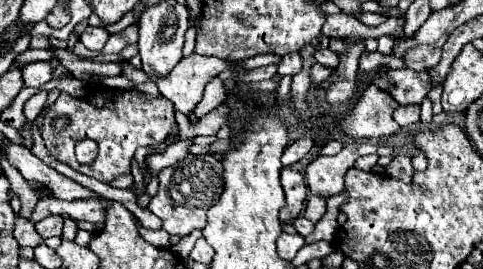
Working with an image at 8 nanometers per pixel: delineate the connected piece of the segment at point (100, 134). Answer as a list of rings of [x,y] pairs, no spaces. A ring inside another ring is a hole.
[[[105,88],[105,94],[107,94],[107,104],[99,108],[99,106],[93,106],[87,98],[79,98],[79,96],[61,92],[59,98],[55,100],[55,104],[41,112],[41,118],[43,118],[41,136],[45,140],[47,150],[57,160],[65,162],[67,166],[71,166],[87,176],[97,178],[101,182],[111,182],[123,174],[131,174],[131,160],[139,146],[163,142],[167,138],[167,134],[173,130],[173,126],[177,126],[177,124],[175,124],[173,102],[167,100],[163,94],[159,94],[155,98],[155,96],[141,92],[139,88],[131,88],[131,90]],[[55,116],[67,116],[71,120],[69,128],[61,134],[55,134],[51,130],[51,120]],[[81,138],[93,138],[99,144],[99,154],[91,164],[79,164],[75,160],[73,146]]]

